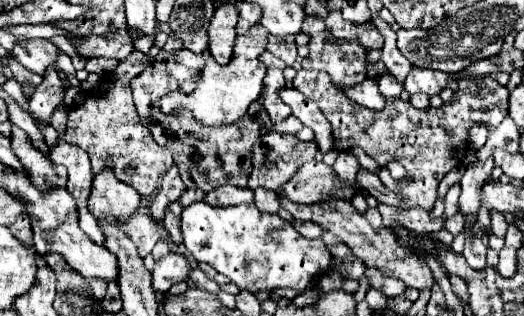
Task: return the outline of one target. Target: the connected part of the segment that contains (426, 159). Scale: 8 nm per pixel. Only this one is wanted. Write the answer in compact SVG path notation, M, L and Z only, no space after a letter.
M300 69L292 83L300 93L304 93L304 97L314 101L324 117L332 123L334 135L338 137L334 139L338 151L346 151L346 147L362 147L364 153L376 159L380 165L386 165L394 159L406 167L406 173L414 177L414 183L398 187L404 209L420 205L430 211L436 201L438 183L452 167L462 161L468 149L470 127L474 123L482 123L488 129L496 127L508 113L508 89L488 77L480 77L476 81L460 81L452 105L444 105L442 109L432 107L426 111L414 109L402 99L388 99L382 111L366 109L336 89L328 81L326 73L312 69Z

